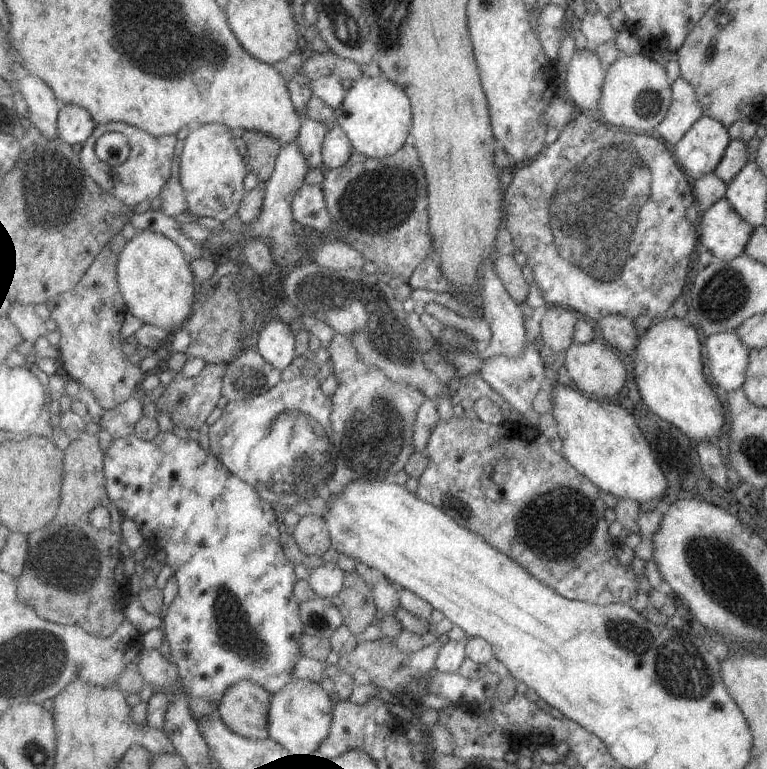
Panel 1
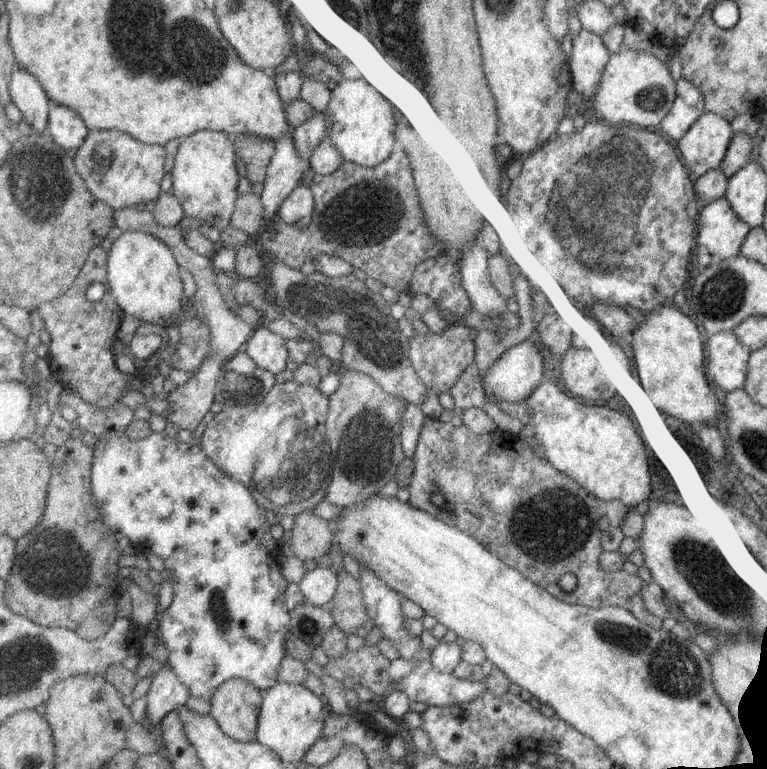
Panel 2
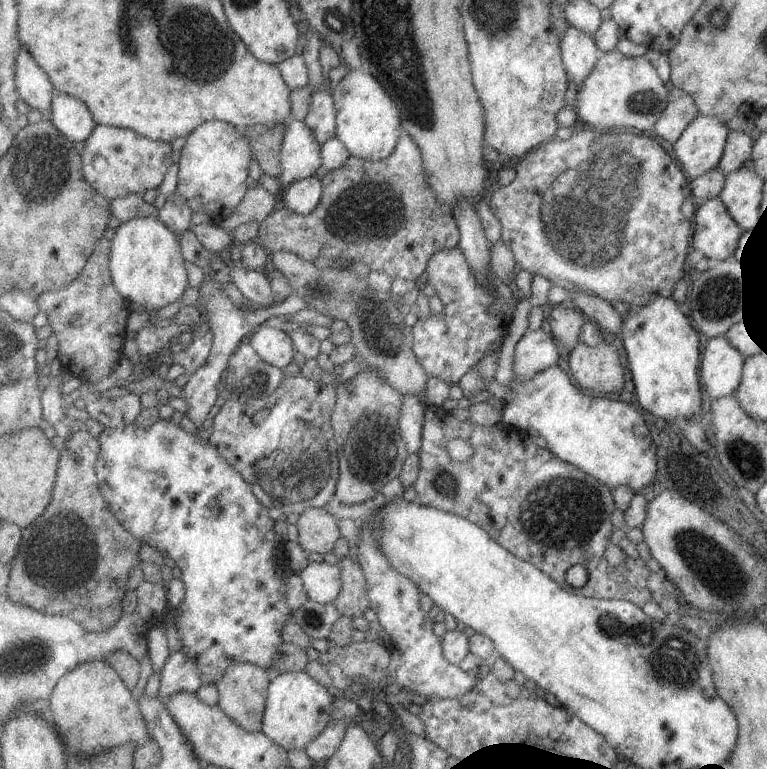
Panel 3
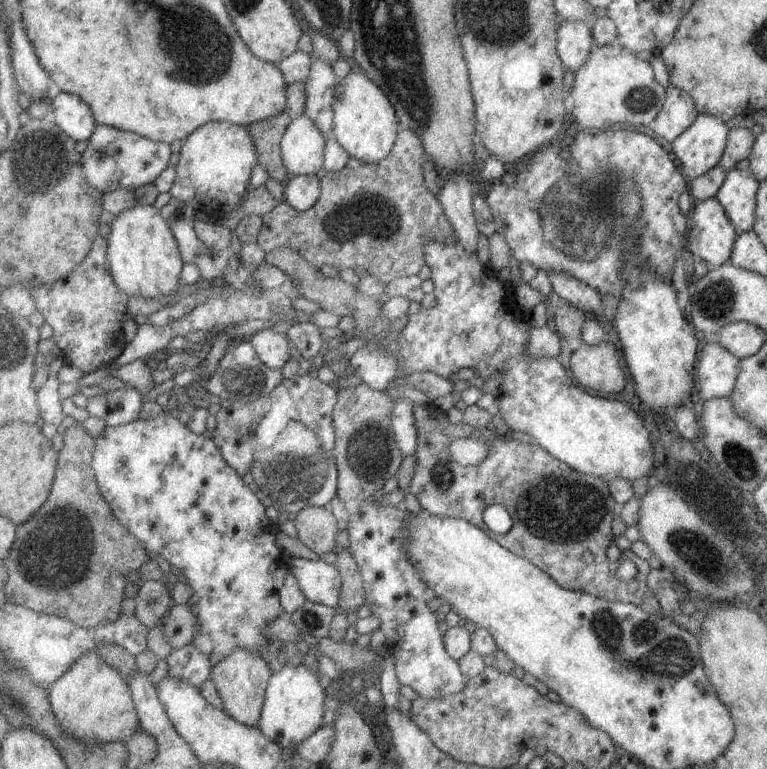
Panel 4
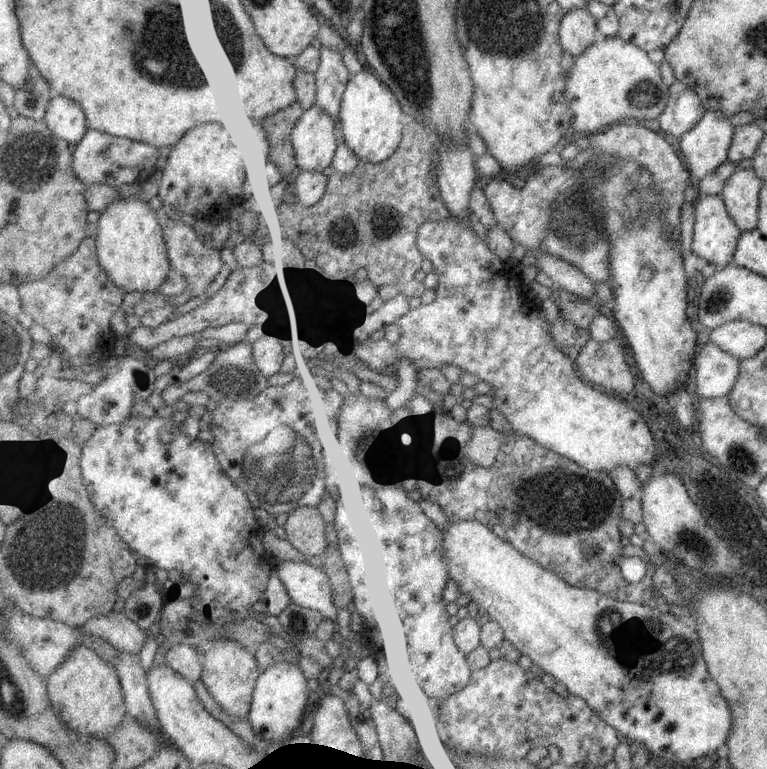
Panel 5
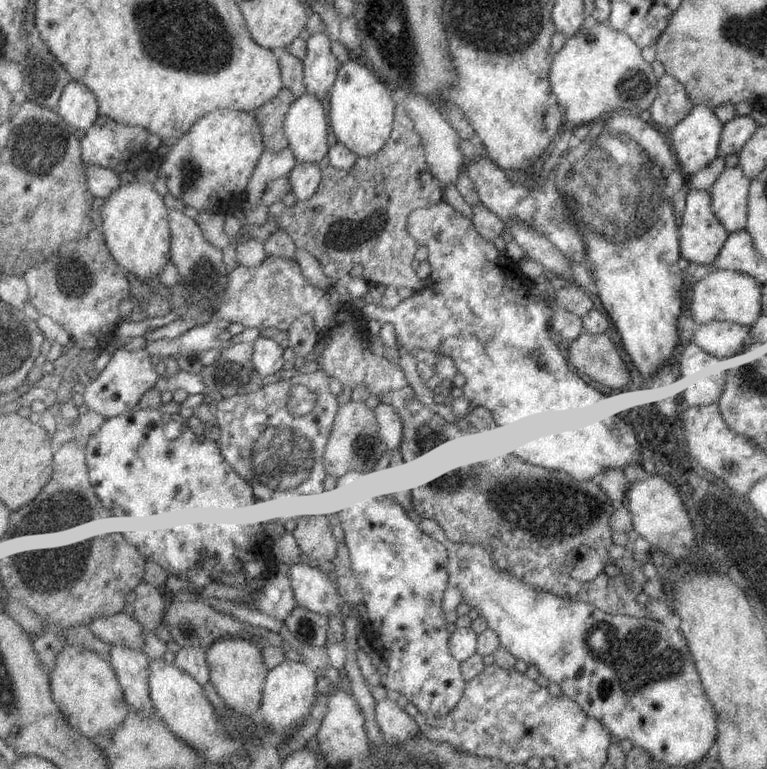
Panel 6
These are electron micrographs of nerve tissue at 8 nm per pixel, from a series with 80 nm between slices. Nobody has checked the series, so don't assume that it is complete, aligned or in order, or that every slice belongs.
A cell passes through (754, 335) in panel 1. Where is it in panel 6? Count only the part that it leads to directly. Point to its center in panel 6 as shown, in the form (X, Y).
(721, 340)

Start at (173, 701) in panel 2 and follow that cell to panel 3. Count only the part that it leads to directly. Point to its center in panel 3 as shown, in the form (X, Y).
(180, 674)

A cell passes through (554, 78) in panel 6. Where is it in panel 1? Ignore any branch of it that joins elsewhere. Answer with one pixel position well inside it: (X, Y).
(636, 93)

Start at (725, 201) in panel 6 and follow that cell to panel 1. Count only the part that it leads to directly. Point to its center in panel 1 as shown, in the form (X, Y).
(747, 192)

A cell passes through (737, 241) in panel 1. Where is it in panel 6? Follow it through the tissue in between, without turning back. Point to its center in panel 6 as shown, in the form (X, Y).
(701, 235)

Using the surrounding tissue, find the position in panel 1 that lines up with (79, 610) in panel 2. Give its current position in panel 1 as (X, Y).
(86, 604)

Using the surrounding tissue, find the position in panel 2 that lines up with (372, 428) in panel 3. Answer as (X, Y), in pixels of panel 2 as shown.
(366, 433)

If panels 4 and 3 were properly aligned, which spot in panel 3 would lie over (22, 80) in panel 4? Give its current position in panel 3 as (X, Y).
(22, 80)

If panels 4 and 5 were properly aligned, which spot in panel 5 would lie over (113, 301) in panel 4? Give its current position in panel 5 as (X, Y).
(105, 304)

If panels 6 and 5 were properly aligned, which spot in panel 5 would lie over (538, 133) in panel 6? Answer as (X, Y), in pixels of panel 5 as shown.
(546, 143)

